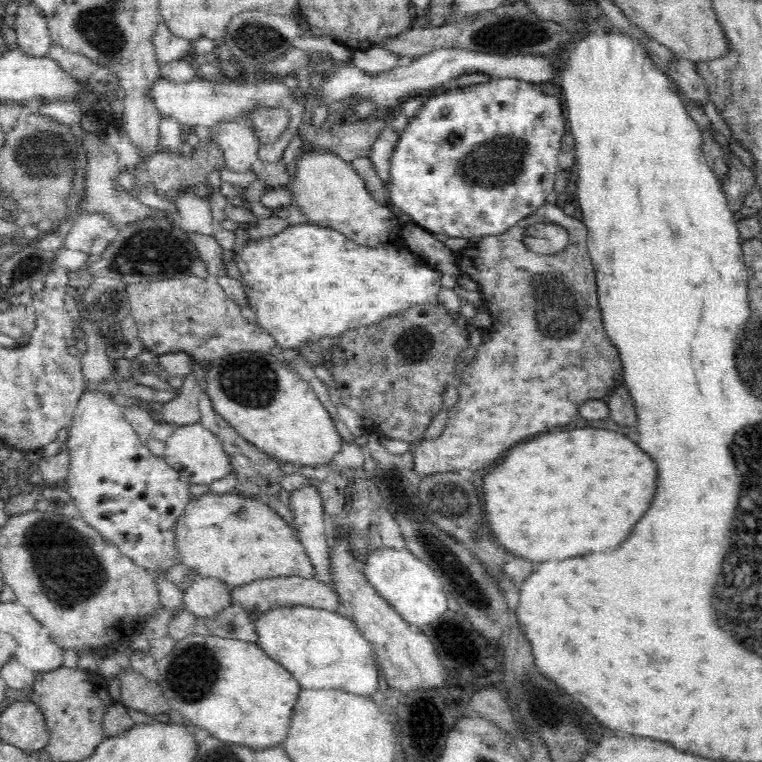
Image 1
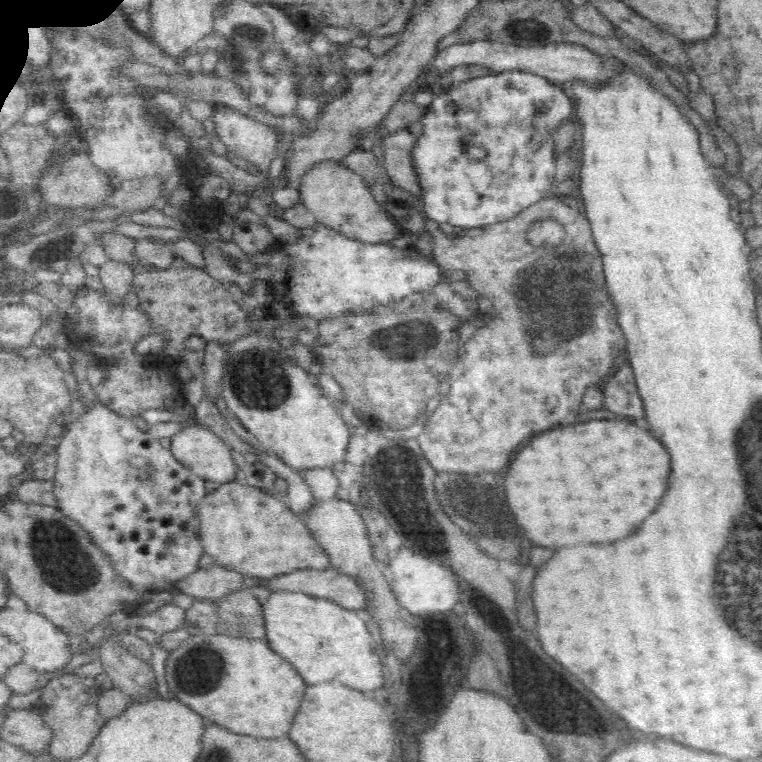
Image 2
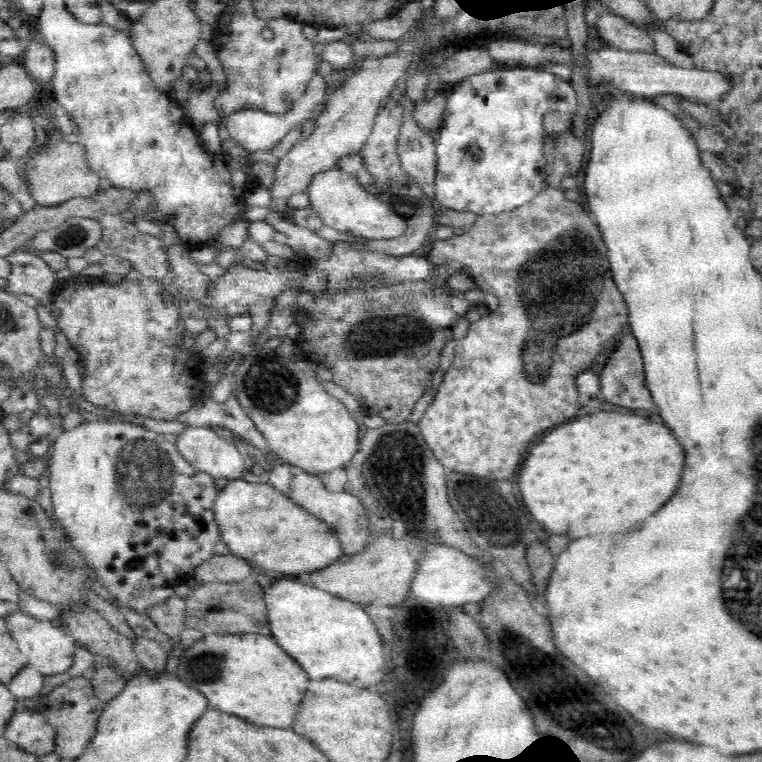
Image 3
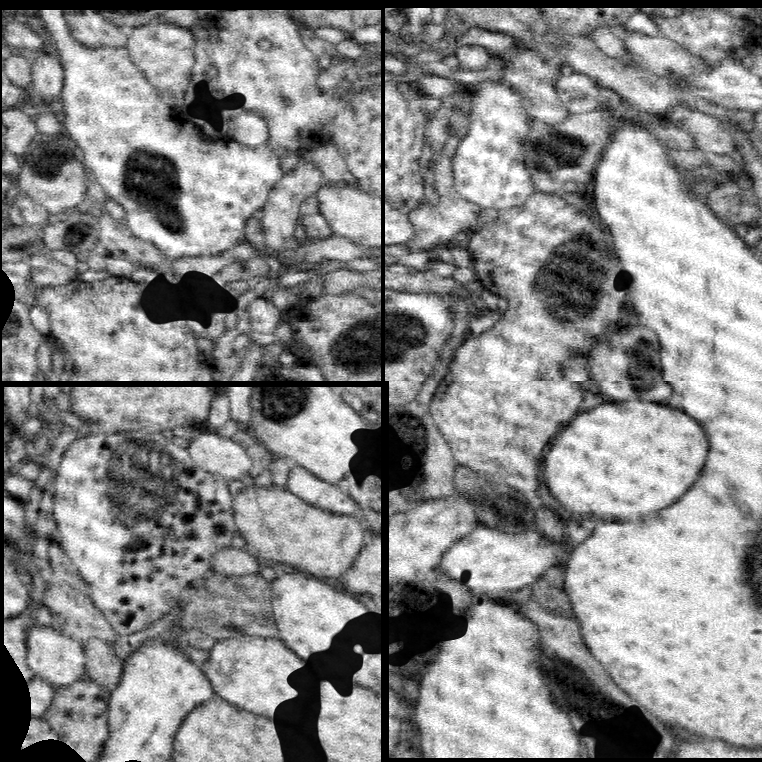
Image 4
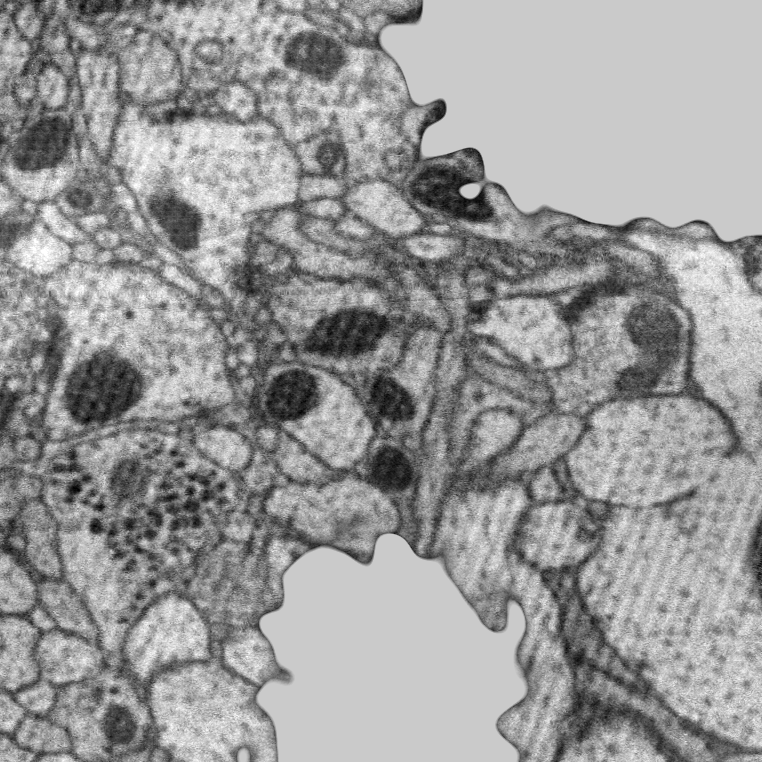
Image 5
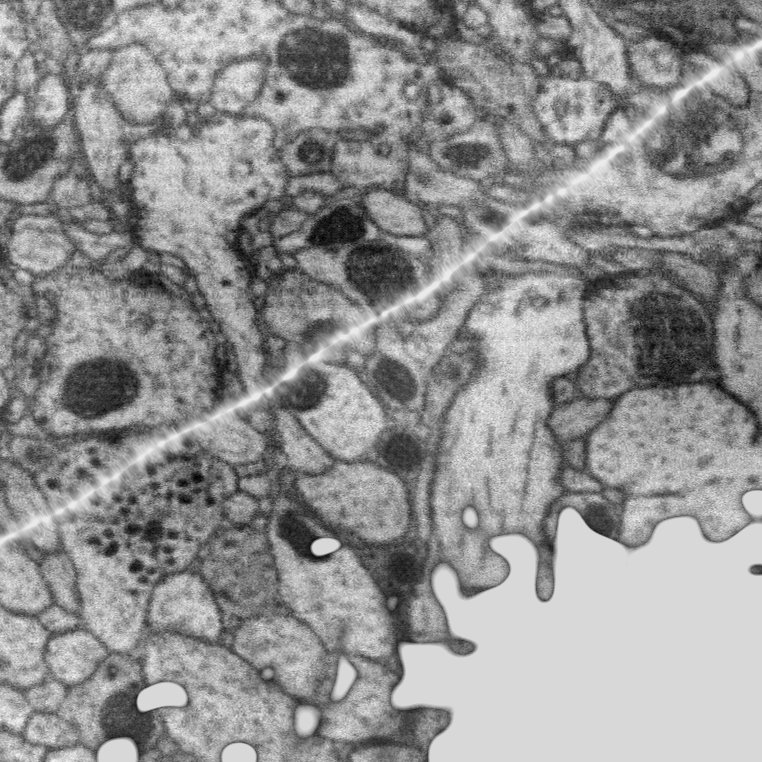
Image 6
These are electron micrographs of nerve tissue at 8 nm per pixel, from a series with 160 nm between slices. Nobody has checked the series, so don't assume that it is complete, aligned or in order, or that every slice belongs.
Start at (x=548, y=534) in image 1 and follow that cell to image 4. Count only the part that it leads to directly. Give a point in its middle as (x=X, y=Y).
(x=617, y=462)

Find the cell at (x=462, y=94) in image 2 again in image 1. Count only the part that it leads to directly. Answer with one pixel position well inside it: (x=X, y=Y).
(x=473, y=163)

